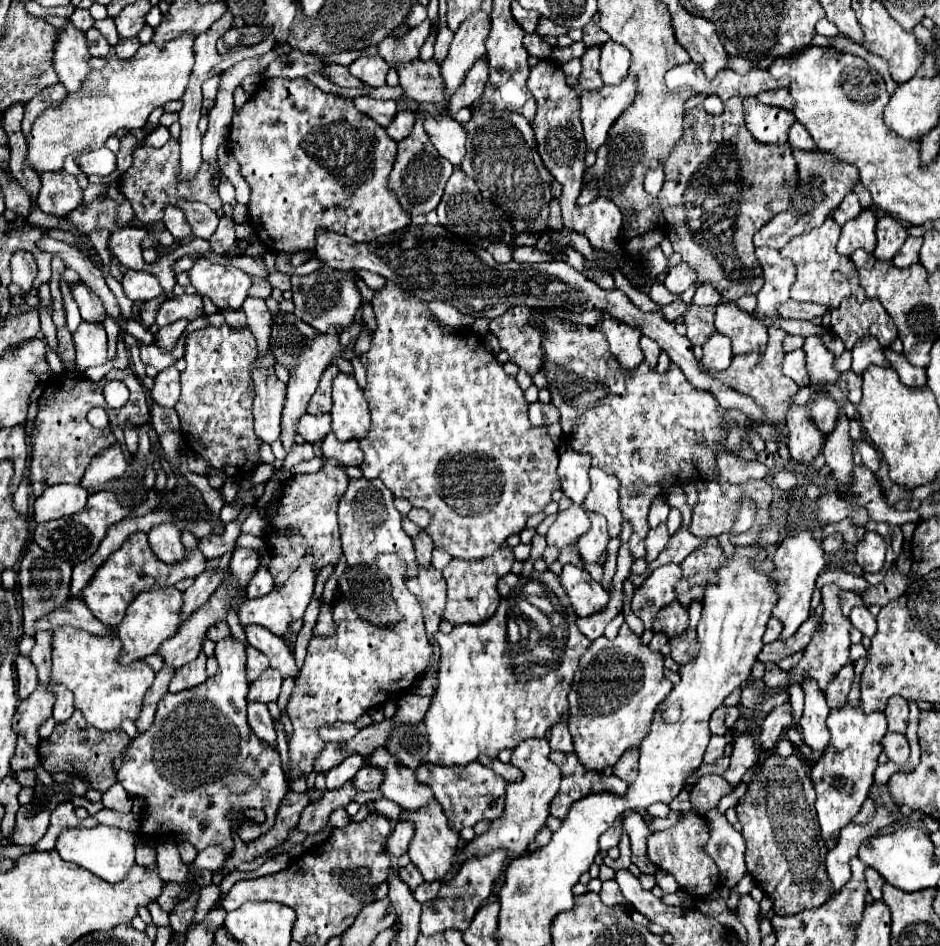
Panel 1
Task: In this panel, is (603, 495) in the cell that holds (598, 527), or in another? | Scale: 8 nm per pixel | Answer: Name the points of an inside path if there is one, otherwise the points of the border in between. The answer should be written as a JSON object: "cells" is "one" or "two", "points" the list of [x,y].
{"cells":"two","points":[[589,515],[593,513],[604,515],[607,520],[607,529],[611,537]]}

